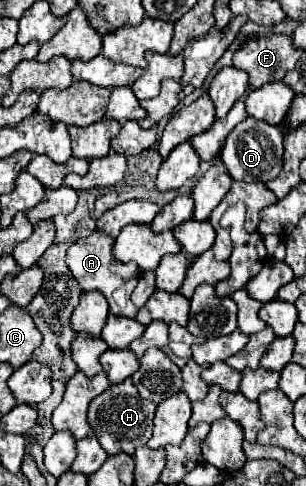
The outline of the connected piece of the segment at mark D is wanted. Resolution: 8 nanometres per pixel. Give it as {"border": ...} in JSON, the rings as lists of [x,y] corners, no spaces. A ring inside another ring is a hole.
{"border":[[[247,117],[243,123],[239,123],[227,135],[219,157],[221,157],[229,175],[235,181],[247,181],[247,179],[253,181],[255,179],[255,181],[267,183],[281,173],[281,167],[283,167],[283,139],[285,139],[285,133],[279,127],[269,125],[265,121],[257,121],[253,117]]]}

